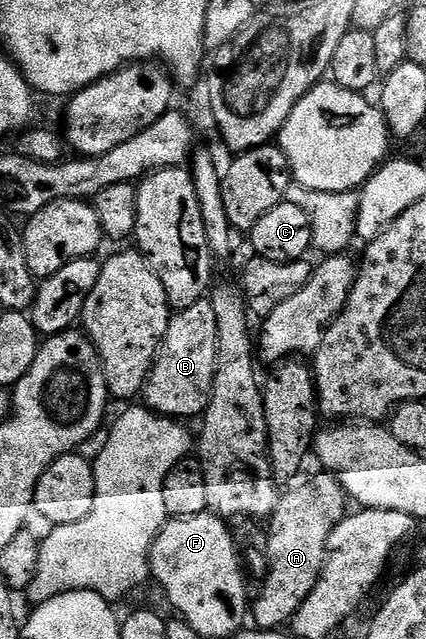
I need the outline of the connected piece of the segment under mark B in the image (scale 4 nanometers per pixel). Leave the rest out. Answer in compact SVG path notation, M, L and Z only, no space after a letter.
M203 297L191 307L181 308L171 318L168 333L158 346L154 368L142 387L141 402L149 410L178 421L201 416L210 399L216 365L216 313L209 298Z

